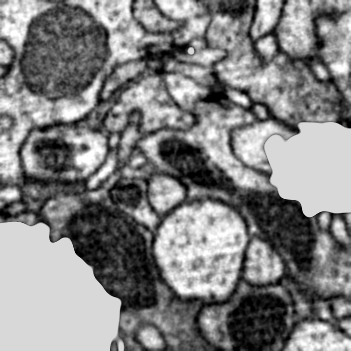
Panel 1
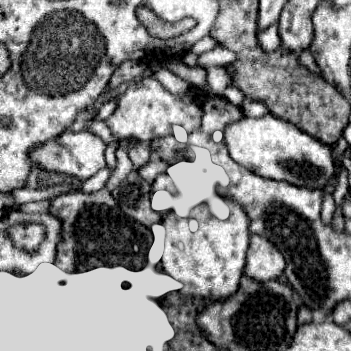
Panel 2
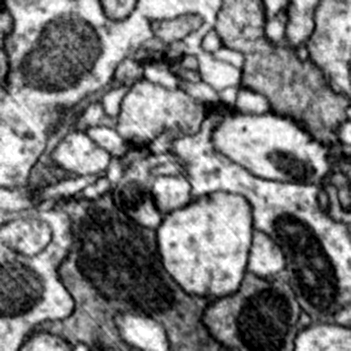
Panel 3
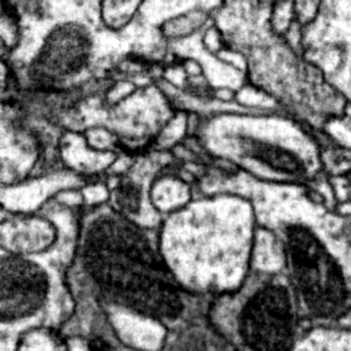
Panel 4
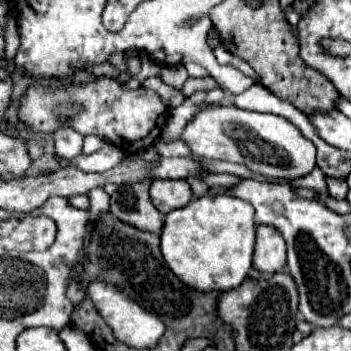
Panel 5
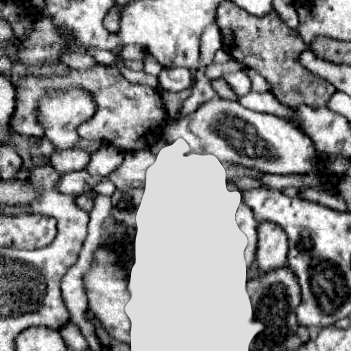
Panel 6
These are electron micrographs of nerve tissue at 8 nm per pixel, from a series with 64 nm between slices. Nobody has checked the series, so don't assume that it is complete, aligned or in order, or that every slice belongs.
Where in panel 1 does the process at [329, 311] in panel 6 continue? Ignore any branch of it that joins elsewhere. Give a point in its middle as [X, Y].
[276, 211]

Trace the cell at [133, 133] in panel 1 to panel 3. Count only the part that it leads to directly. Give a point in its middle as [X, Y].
[114, 267]

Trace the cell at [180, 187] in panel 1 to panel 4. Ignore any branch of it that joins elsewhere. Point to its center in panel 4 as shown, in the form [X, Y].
[169, 193]

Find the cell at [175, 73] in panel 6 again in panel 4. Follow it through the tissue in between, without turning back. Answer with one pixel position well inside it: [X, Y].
[176, 74]

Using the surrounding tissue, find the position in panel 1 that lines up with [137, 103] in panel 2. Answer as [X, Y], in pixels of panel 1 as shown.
[137, 103]

